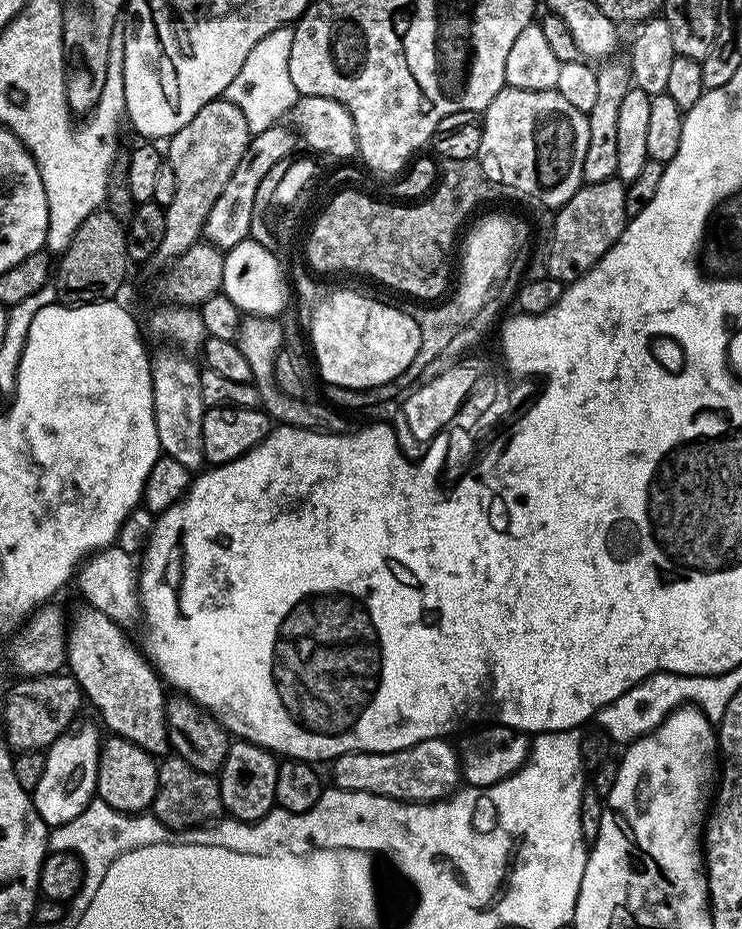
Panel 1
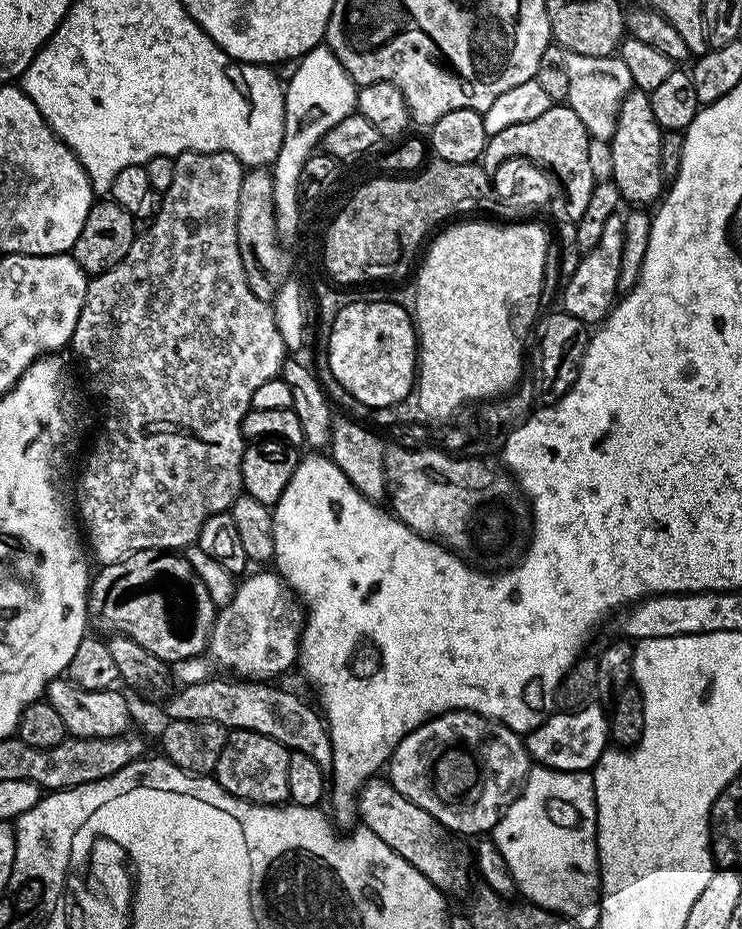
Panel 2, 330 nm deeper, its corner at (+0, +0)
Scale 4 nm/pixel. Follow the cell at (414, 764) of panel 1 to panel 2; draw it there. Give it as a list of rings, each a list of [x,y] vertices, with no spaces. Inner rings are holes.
[[[444,712],[441,716],[433,716],[398,742],[386,765],[386,779],[396,787],[398,794],[434,817],[441,828],[449,833],[461,832],[464,836],[476,838],[491,833],[496,827],[500,815],[520,795],[529,771],[528,745],[521,733],[473,712]]]

